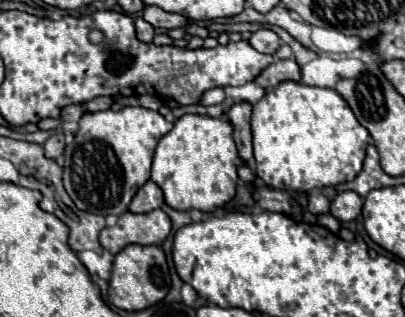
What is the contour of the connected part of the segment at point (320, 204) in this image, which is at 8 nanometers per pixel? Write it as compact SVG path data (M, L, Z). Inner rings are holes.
M317 191L309 193L309 211L311 211L313 215L327 213L327 211L329 211L329 201L327 201L327 197L325 197L323 193L317 193Z

